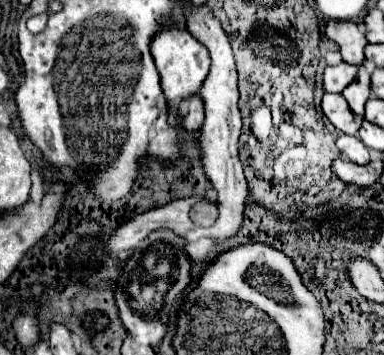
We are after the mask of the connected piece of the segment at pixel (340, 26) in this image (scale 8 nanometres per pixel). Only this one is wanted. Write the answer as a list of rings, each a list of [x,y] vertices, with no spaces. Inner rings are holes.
[[[329,21],[325,25],[325,37],[339,45],[339,51],[345,63],[361,65],[365,61],[363,47],[367,45],[367,39],[359,29],[359,25],[351,21]]]

